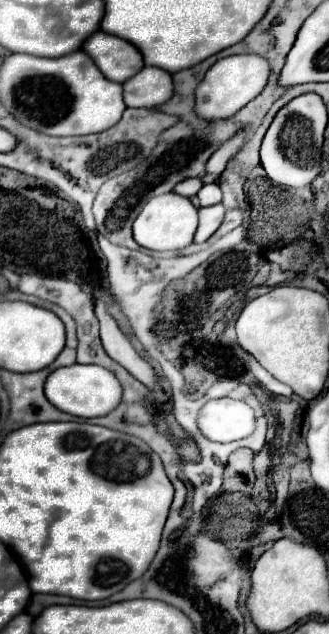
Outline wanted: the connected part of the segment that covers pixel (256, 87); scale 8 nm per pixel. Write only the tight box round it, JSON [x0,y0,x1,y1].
[195,53,271,119]

